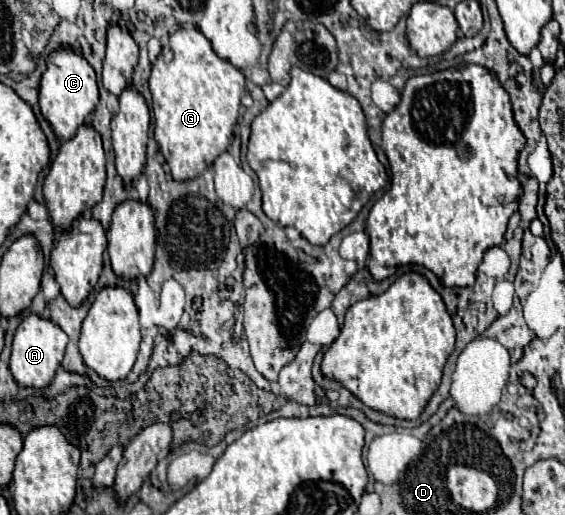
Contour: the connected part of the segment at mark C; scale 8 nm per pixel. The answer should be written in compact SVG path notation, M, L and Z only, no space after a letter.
M62 46L54 50L48 56L46 72L42 74L42 82L40 82L40 108L42 108L42 114L50 120L54 134L60 140L72 138L78 126L86 122L96 102L98 102L96 72L90 66L90 62L84 58L84 54L70 46Z

